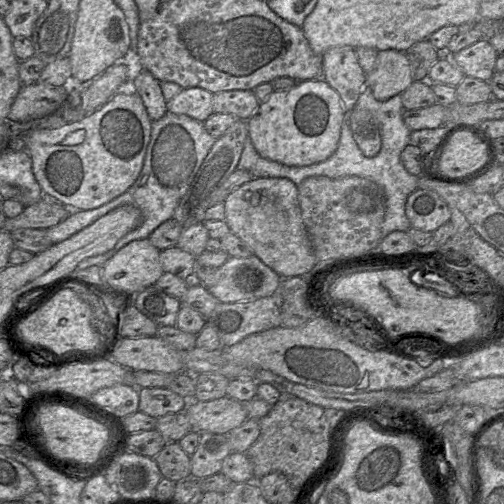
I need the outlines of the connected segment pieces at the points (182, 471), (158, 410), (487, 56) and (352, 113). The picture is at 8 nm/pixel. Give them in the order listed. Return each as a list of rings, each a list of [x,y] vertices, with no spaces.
[[[168,442],[154,459],[164,478],[177,482],[191,475],[190,456],[178,442]]]
[[[149,387],[139,389],[138,410],[159,418],[168,413],[185,411],[188,400],[167,387]]]
[[[480,39],[469,47],[449,55],[465,76],[490,81],[496,72],[498,54],[488,39]]]
[[[356,105],[347,112],[347,120],[354,141],[368,158],[378,154],[381,148],[380,128],[377,118]]]

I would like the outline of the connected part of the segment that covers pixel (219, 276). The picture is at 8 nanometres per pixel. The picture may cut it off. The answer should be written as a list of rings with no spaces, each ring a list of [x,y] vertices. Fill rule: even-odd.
[[[229,257],[202,286],[219,302],[235,303],[272,296],[279,288],[281,278],[258,257]]]

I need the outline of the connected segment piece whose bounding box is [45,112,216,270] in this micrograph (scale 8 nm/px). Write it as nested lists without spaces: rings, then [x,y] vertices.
[[[167,112],[162,118],[152,121],[150,141],[146,149],[143,167],[140,175],[123,194],[110,202],[91,210],[73,210],[71,214],[58,225],[45,229],[53,244],[62,242],[87,226],[91,225],[110,211],[123,205],[133,205],[142,214],[142,223],[118,240],[112,250],[88,257],[78,265],[78,270],[91,266],[103,266],[121,248],[128,243],[146,239],[163,222],[172,219],[174,211],[182,197],[188,191],[203,160],[216,141],[205,129],[204,122],[187,115]]]

